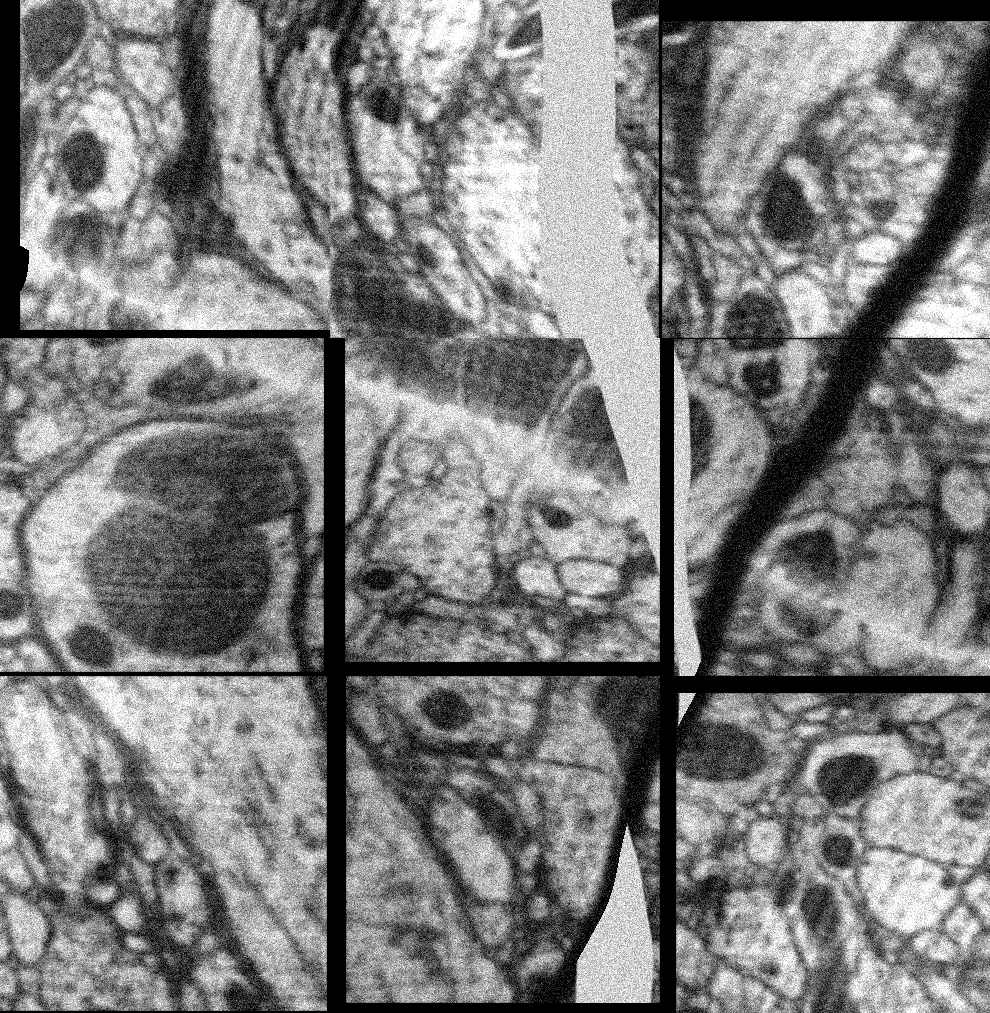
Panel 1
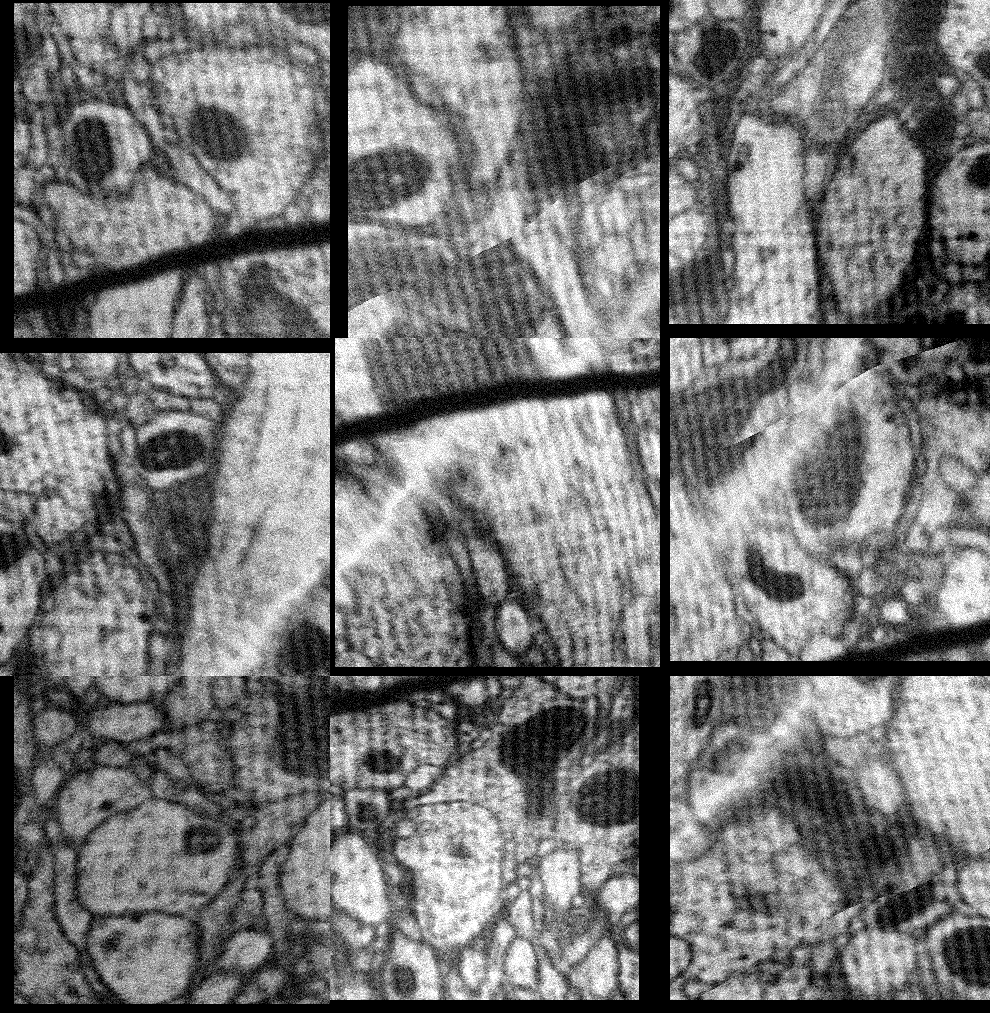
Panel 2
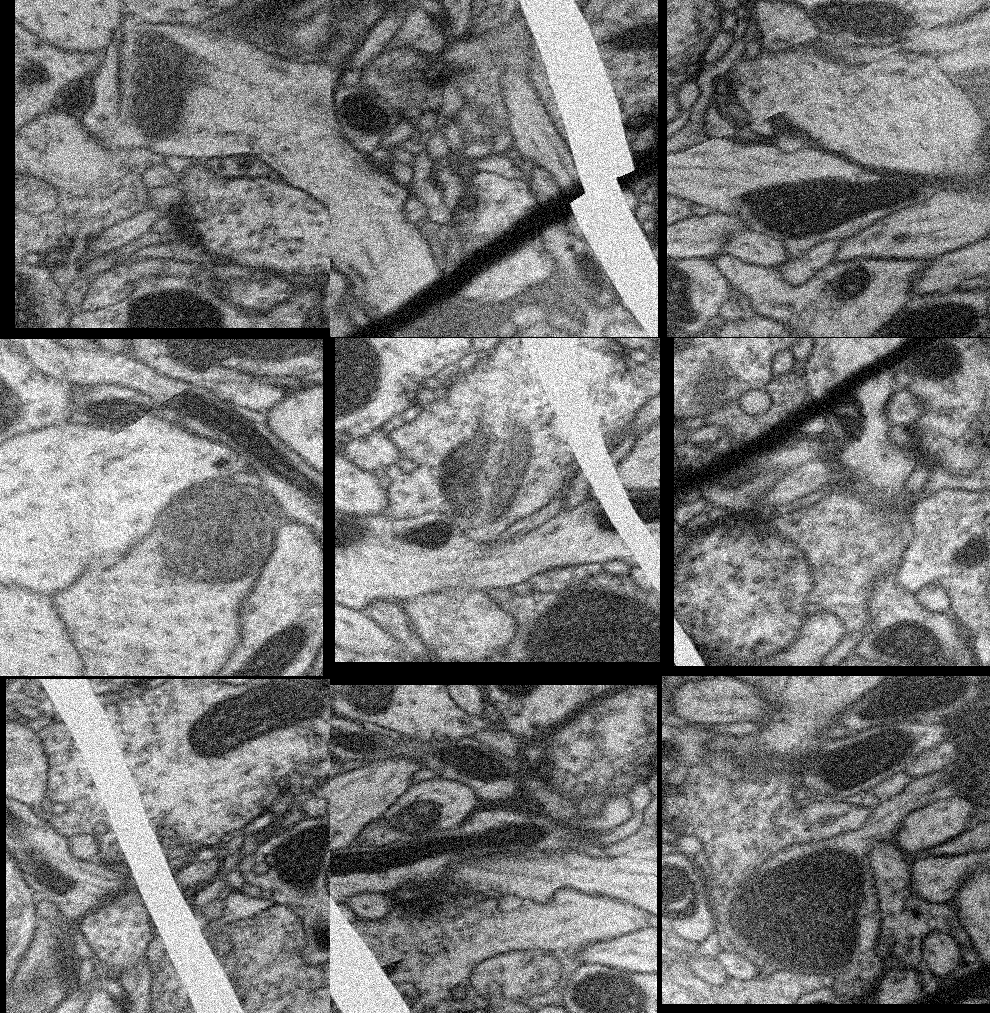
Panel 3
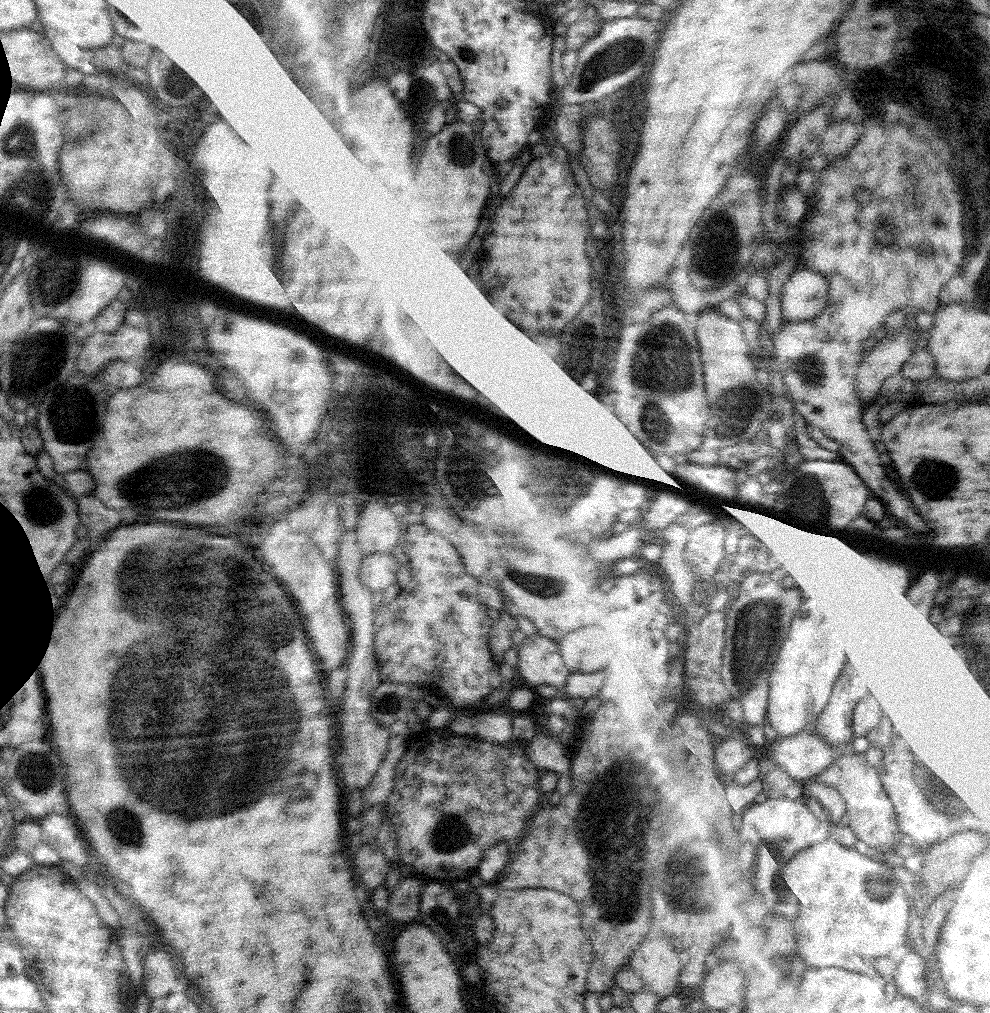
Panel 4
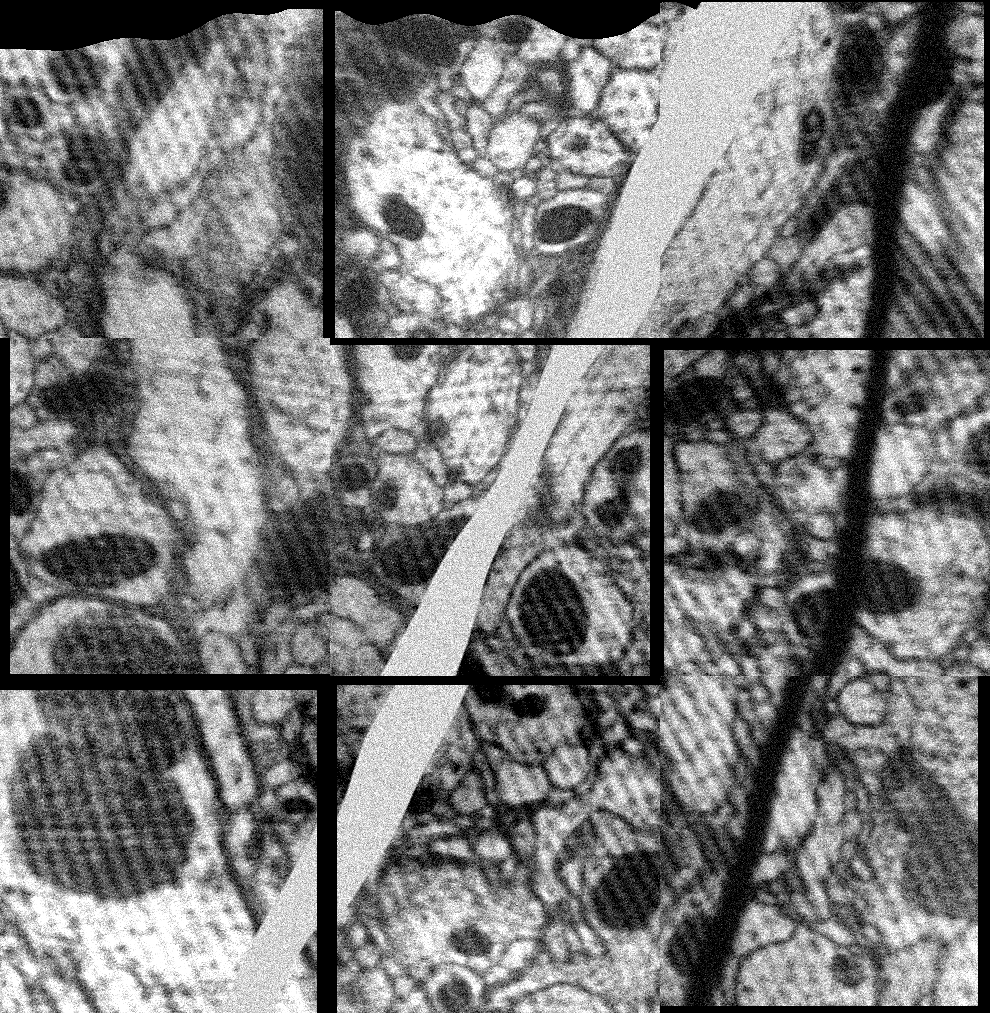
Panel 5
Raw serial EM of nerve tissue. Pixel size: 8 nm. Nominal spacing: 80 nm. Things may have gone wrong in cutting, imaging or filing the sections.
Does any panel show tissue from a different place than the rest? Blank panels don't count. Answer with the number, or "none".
3

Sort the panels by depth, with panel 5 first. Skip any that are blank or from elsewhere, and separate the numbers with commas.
5, 2, 4, 1

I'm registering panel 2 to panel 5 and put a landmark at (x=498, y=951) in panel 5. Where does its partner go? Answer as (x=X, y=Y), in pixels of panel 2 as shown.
(x=406, y=773)

